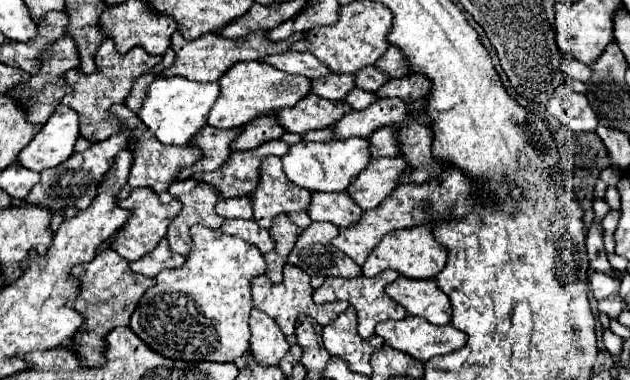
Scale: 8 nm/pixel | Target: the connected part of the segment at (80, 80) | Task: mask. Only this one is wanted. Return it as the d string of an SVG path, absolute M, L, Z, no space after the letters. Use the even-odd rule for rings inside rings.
M110 38L102 40L102 46L96 52L96 68L98 72L94 74L78 74L74 70L64 74L64 80L72 86L72 94L62 98L62 104L70 106L74 112L78 112L80 116L80 136L90 140L92 144L106 140L110 134L120 130L120 122L118 120L108 120L108 108L116 102L122 102L128 94L130 88L134 84L134 80L140 74L148 72L148 54L142 48L132 48L132 52L120 56L114 48L114 42ZM104 66L104 68L102 68Z

